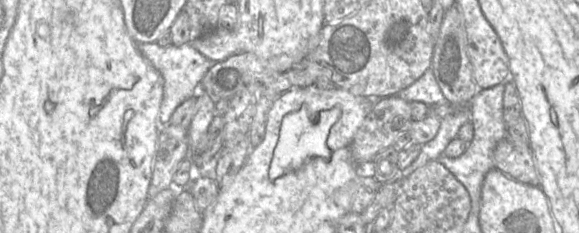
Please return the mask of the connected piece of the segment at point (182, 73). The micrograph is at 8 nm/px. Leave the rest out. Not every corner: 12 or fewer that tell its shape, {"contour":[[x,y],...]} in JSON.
{"contour":[[189,43],[137,48],[163,77],[158,121],[196,94],[213,63]]}

